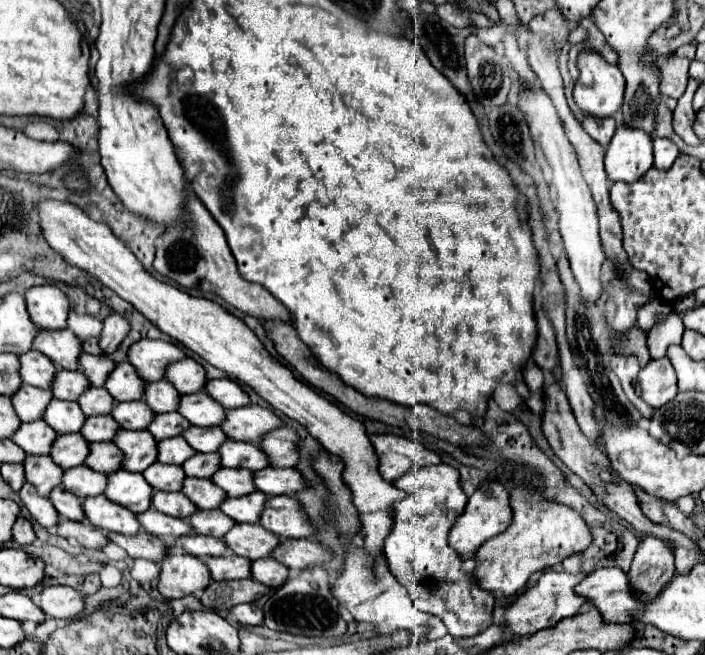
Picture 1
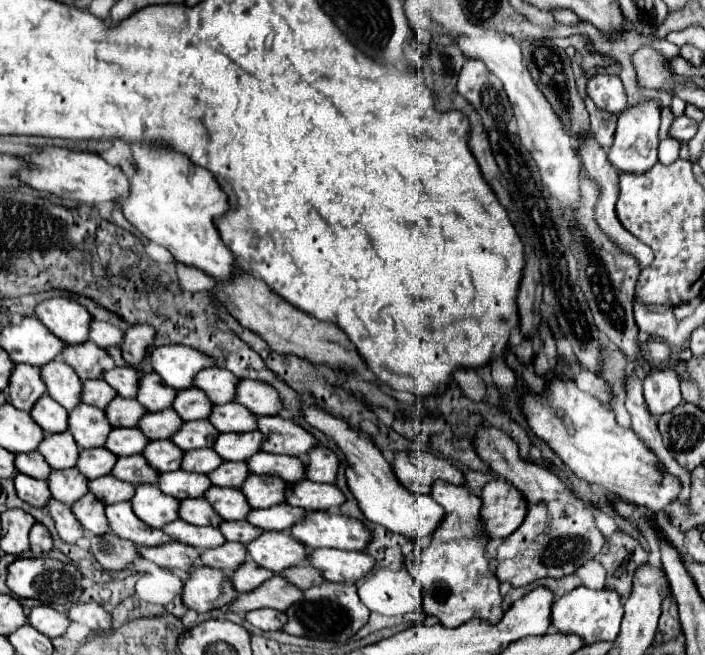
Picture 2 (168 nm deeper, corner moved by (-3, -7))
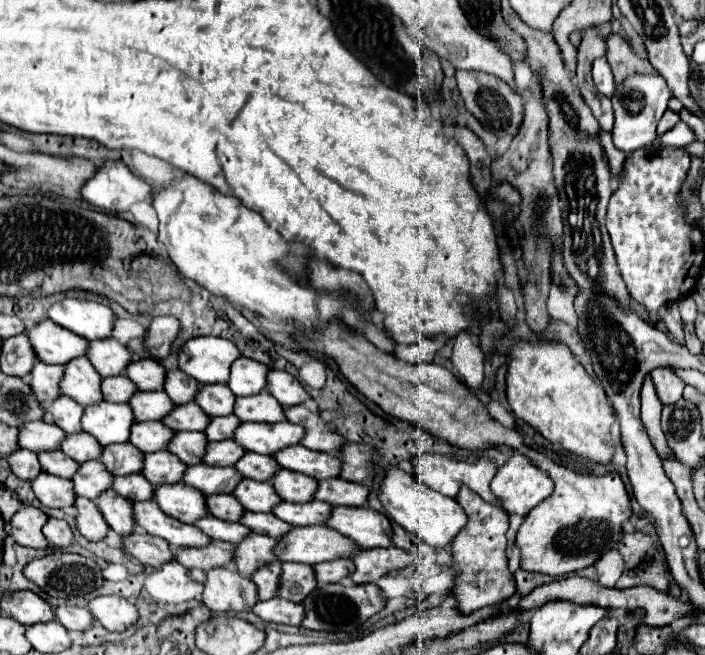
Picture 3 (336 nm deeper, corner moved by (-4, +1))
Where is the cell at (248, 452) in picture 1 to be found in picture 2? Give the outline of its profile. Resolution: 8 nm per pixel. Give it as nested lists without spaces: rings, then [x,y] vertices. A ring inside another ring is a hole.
[[[258,452],[252,458],[248,458],[248,468],[254,474],[268,474],[268,476],[280,476],[288,484],[296,484],[306,478],[306,464],[296,456],[278,456],[268,452]]]

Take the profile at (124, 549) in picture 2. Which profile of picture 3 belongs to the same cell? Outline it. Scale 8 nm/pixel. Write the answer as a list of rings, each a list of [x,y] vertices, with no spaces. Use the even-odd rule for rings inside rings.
[[[133,532],[133,534],[125,536],[121,542],[123,542],[123,548],[125,548],[127,556],[139,560],[143,566],[157,568],[157,566],[173,560],[171,546],[161,538]]]

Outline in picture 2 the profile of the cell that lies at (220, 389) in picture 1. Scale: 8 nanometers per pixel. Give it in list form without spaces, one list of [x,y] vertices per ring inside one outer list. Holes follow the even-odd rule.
[[[242,380],[238,384],[236,402],[250,408],[256,416],[272,416],[284,408],[278,390],[262,380]]]

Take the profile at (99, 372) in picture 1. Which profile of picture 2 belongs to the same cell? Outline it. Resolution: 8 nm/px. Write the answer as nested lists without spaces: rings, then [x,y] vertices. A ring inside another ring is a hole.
[[[132,366],[126,368],[114,368],[108,370],[104,374],[104,380],[118,392],[118,396],[122,398],[134,398],[136,390],[138,390],[138,382],[140,382],[140,372]]]

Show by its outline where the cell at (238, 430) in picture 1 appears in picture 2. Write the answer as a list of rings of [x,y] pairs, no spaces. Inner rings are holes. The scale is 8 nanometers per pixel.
[[[282,416],[258,418],[258,430],[268,436],[262,450],[272,454],[304,456],[310,448],[318,444],[318,440],[308,430],[298,426],[294,420]]]

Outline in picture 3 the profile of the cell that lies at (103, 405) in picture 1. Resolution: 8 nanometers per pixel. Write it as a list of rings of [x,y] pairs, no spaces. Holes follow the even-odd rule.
[[[157,390],[157,392],[137,392],[129,400],[129,406],[131,406],[137,422],[161,420],[161,416],[165,416],[169,410],[173,410],[173,402],[161,390]]]

